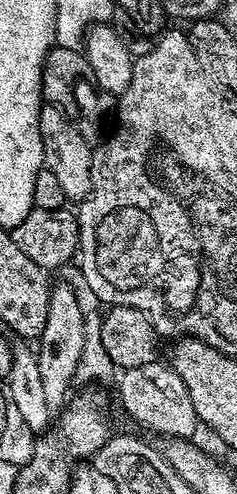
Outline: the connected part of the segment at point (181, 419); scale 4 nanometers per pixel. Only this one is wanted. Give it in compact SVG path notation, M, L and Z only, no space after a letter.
M158 360L145 367L124 369L118 374L119 401L123 409L139 425L144 425L151 433L160 433L160 438L170 439L182 437L194 438L195 428L201 422L197 411L193 411L193 399L189 399L189 391L185 391L185 383L181 383L181 375L171 370L170 364Z

